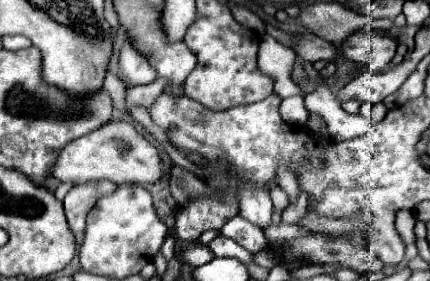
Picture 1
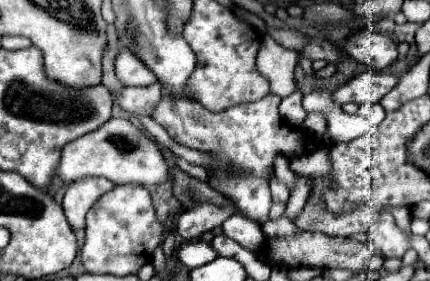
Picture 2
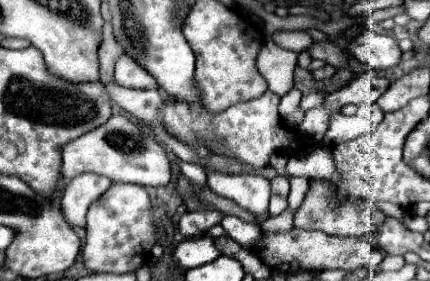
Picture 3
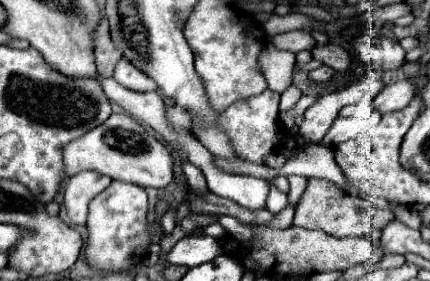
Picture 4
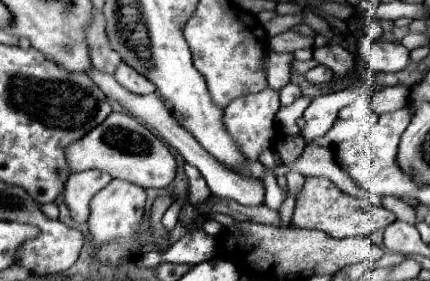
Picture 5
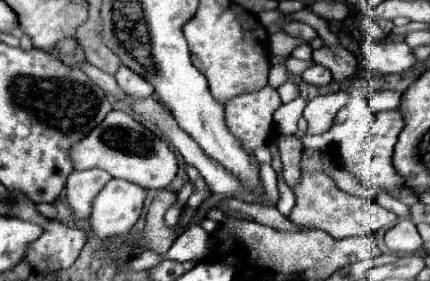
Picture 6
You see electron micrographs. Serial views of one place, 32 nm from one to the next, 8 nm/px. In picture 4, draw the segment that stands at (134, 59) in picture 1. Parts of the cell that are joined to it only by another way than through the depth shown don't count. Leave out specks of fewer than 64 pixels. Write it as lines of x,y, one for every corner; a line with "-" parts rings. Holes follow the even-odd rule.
126,60
118,62
118,66
114,70
114,78
124,88
134,90
134,92
152,92
152,90
156,90
156,84
152,80
148,80
144,74
140,74
140,70
132,68
132,64
128,64

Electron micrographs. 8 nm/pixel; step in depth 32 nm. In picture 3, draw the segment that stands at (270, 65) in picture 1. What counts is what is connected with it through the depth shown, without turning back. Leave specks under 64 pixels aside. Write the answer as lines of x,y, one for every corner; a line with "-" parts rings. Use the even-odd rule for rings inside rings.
266,38
258,56
258,70
266,78
268,86
276,94
286,94
292,88
292,76
296,68
296,56
290,50
278,48
272,38

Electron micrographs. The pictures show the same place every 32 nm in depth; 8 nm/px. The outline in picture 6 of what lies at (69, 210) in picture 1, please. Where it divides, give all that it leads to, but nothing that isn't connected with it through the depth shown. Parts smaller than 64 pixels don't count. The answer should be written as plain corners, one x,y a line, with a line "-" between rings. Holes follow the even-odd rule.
92,168
92,170
74,170
68,176
66,184
66,196
74,210
76,218
88,218
92,210
92,200
96,194
108,184
110,176
104,170

